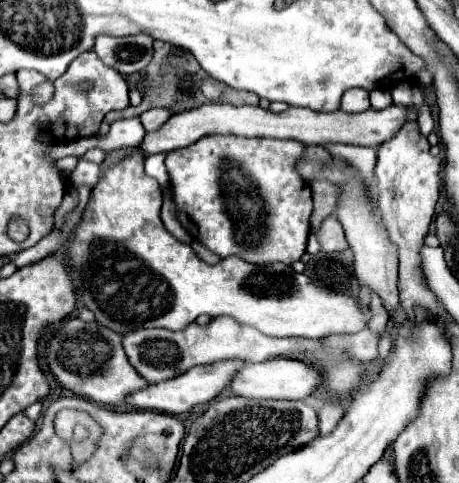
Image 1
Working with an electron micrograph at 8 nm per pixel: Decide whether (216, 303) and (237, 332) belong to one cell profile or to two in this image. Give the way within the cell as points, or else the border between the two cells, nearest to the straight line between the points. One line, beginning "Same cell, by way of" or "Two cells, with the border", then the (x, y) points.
Two cells, with the border (211, 318), (230, 316), (240, 323), (255, 327), (260, 333), (270, 337), (298, 337), (317, 341)

